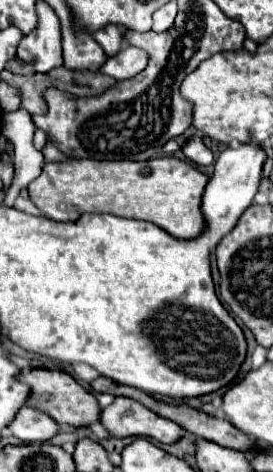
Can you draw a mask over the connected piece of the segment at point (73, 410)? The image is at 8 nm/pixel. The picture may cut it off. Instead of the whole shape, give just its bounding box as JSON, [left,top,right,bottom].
[17,367,99,427]

